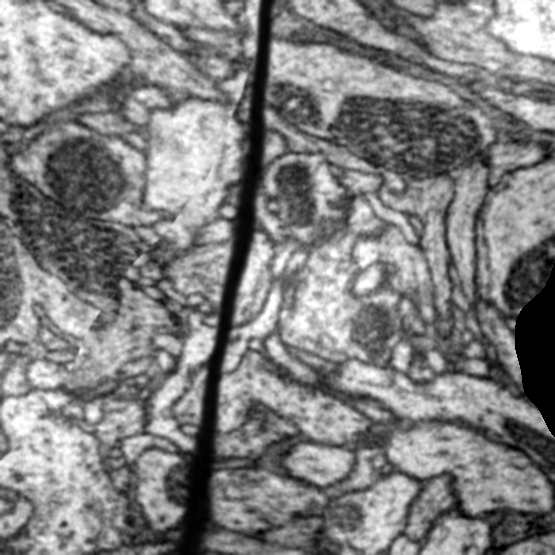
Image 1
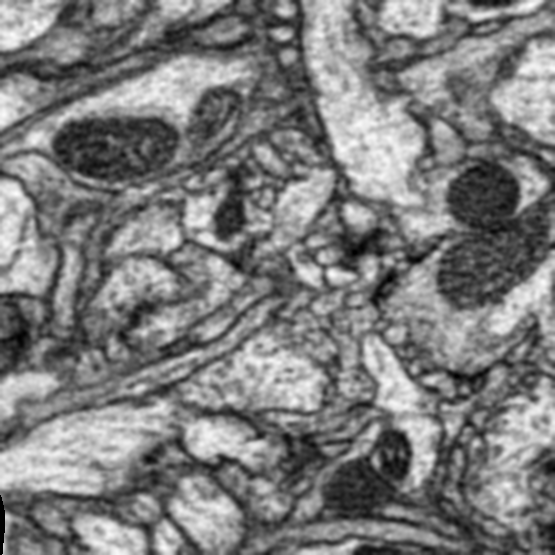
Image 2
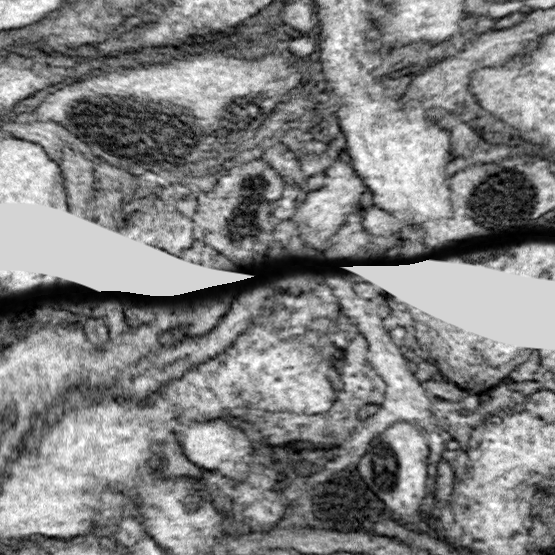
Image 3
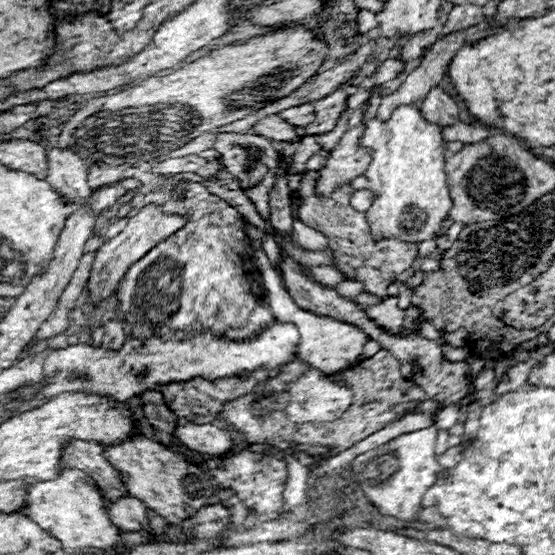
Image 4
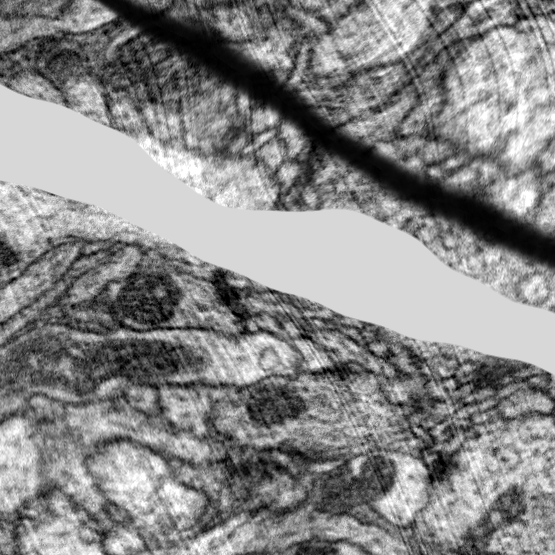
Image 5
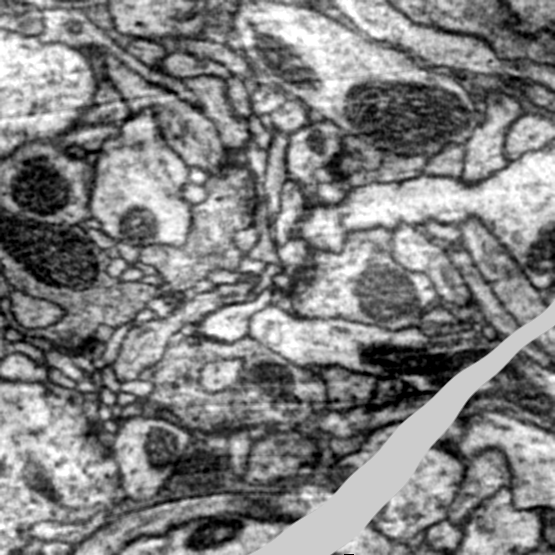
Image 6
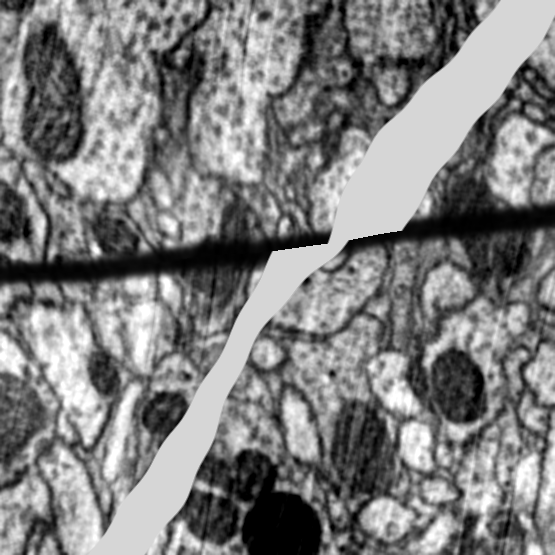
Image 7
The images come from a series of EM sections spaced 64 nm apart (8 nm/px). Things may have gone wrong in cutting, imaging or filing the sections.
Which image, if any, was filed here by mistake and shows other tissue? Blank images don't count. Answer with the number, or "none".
7

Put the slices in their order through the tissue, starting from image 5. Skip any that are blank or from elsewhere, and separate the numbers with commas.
5, 6, 4, 1, 3, 2

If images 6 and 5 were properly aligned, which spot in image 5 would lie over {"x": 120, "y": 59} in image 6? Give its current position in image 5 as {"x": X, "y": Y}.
{"x": 420, "y": 72}

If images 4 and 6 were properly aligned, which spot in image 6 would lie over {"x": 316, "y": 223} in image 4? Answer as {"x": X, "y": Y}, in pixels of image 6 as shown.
{"x": 237, "y": 224}

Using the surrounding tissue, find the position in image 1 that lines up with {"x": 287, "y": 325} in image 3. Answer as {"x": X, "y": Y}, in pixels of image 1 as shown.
{"x": 233, "y": 352}

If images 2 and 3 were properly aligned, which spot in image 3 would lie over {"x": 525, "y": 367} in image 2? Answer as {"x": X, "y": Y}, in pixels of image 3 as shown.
{"x": 530, "y": 385}

